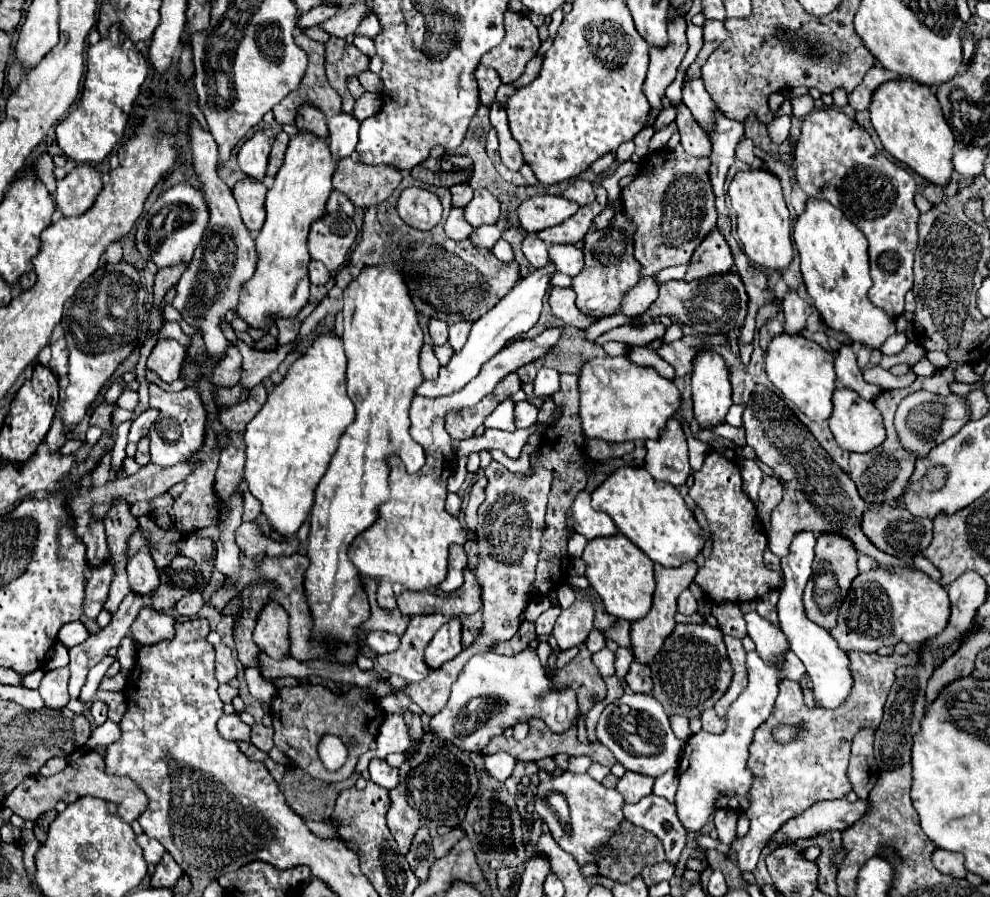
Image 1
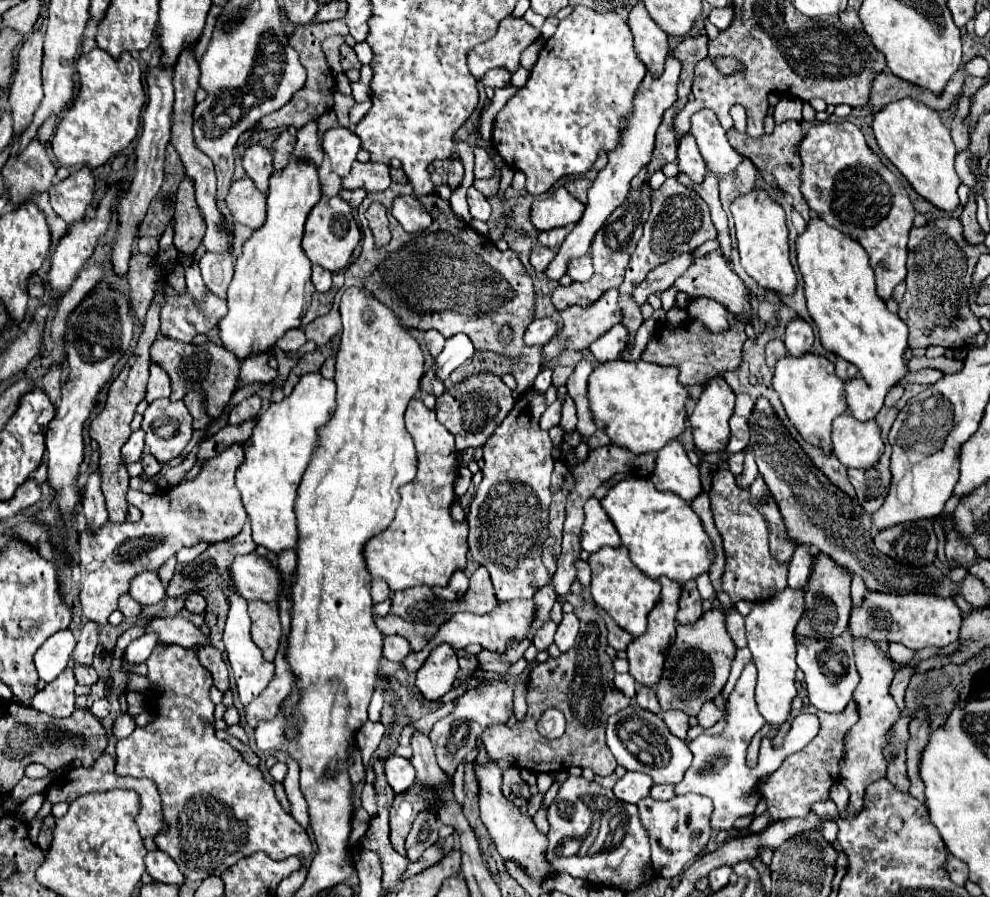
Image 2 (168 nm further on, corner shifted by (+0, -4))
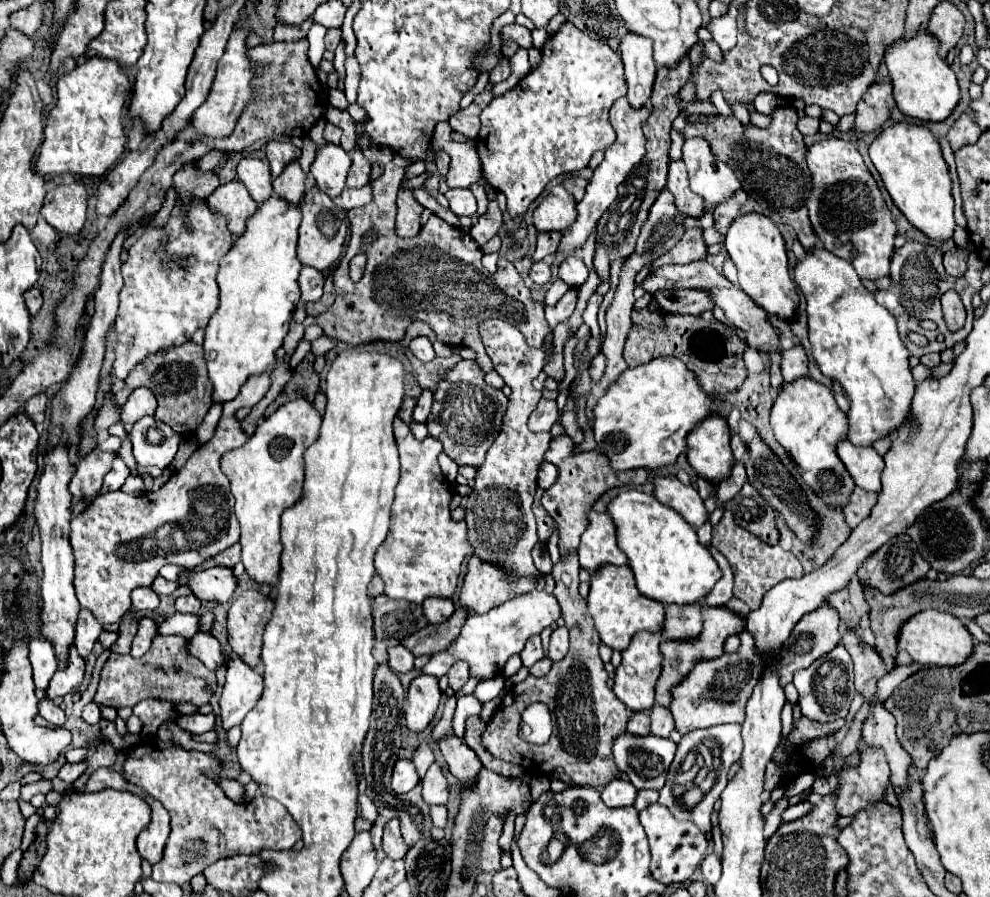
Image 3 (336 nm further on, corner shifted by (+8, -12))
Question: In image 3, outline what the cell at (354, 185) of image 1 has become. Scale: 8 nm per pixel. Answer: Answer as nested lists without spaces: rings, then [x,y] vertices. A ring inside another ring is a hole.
[[[356,150],[352,154],[352,166],[348,172],[346,188],[358,188],[358,186],[368,186],[370,184],[370,164],[368,160]]]

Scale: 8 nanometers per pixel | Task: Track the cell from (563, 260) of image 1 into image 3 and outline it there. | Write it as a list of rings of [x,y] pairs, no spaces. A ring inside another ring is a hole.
[[[570,254],[560,264],[560,280],[564,280],[568,286],[582,286],[588,278],[588,268],[582,262],[580,256]]]

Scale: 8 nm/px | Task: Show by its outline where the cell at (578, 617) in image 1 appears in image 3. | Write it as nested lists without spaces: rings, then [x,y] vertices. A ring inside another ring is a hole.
[[[558,626],[552,636],[550,636],[550,648],[548,648],[548,656],[552,660],[562,660],[568,652],[568,630],[564,626]]]

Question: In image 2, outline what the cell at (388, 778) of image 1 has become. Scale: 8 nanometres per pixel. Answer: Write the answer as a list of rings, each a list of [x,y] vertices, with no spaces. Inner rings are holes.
[[[390,756],[386,762],[386,778],[396,794],[402,794],[416,782],[414,768],[408,758],[402,756]]]

